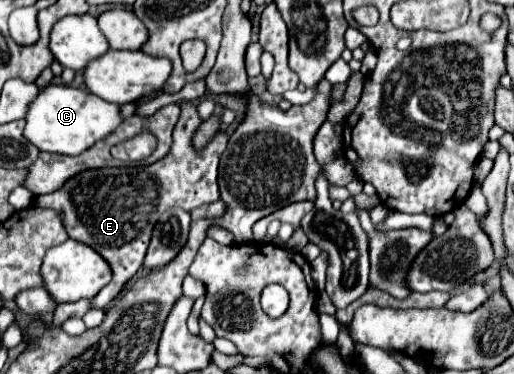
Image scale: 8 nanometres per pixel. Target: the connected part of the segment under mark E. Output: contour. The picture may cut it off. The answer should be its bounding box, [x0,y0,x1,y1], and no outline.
[35,102,229,309]

